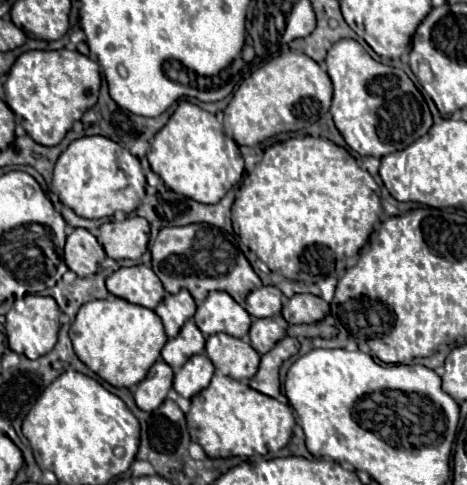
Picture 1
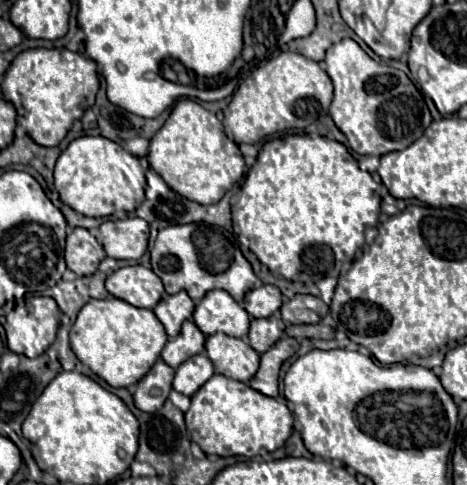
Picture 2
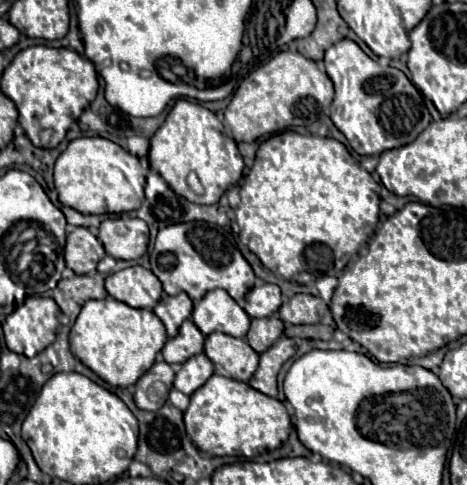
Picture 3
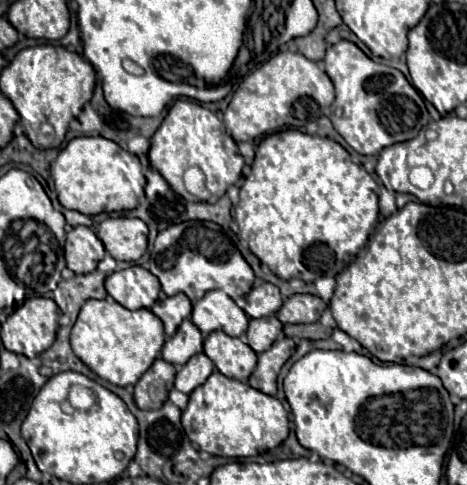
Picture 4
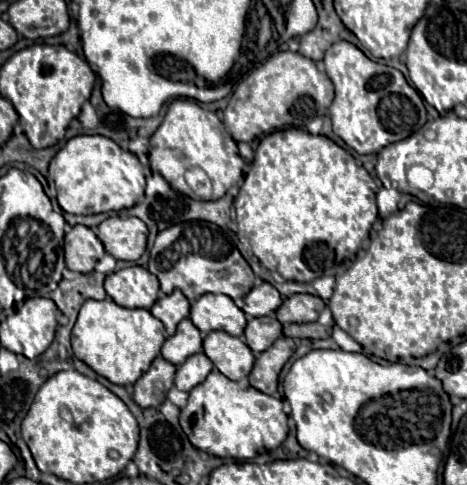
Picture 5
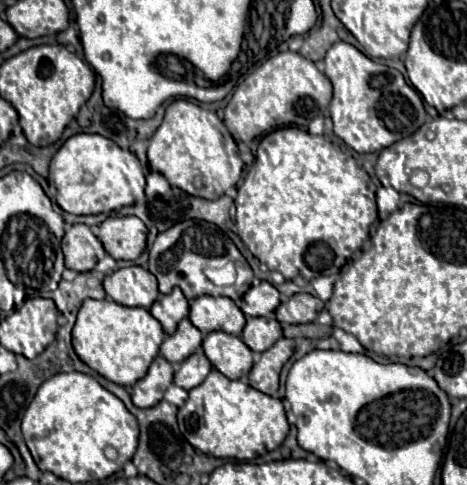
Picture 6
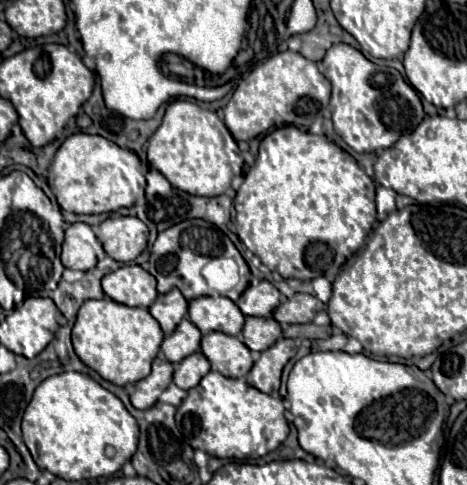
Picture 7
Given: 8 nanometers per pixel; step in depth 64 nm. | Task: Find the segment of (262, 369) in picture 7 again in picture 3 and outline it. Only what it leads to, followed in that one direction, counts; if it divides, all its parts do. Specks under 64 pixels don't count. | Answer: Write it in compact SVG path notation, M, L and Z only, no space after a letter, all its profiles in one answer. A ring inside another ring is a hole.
M282 336L280 340L276 340L276 344L272 344L272 348L268 348L266 352L260 354L260 364L258 370L254 372L254 376L250 378L250 386L266 396L276 396L278 388L276 388L276 378L278 372L282 368L282 364L294 356L296 352L296 342L288 336Z

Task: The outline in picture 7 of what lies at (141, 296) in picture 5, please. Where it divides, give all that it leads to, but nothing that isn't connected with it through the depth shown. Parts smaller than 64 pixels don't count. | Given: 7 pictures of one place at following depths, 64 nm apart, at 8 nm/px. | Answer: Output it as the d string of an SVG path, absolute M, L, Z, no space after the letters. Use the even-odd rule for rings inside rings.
M122 266L102 278L102 288L108 298L126 306L150 308L156 300L156 278L140 266Z

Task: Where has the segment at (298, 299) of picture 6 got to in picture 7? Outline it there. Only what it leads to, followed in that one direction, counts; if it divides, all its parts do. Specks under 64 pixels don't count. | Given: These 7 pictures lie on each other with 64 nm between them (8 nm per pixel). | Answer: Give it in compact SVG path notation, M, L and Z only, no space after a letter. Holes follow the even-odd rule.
M294 294L292 298L288 298L286 302L282 302L276 310L274 310L274 318L282 324L306 324L312 322L316 312L320 312L324 308L324 304L312 296L312 294Z

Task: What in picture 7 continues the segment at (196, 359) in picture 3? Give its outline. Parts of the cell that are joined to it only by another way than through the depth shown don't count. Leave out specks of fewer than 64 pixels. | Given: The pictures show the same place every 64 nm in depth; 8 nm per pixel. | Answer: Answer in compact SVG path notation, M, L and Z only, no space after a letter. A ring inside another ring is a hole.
M194 352L192 356L184 358L174 370L174 384L182 390L194 388L206 374L210 372L210 364L202 352Z

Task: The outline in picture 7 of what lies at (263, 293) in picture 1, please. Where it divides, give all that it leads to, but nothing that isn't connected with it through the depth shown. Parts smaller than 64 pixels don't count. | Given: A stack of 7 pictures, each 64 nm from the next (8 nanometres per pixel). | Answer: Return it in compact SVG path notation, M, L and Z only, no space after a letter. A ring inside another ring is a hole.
M260 280L258 284L250 284L236 304L246 316L270 316L274 312L274 308L280 304L280 292L268 280Z

